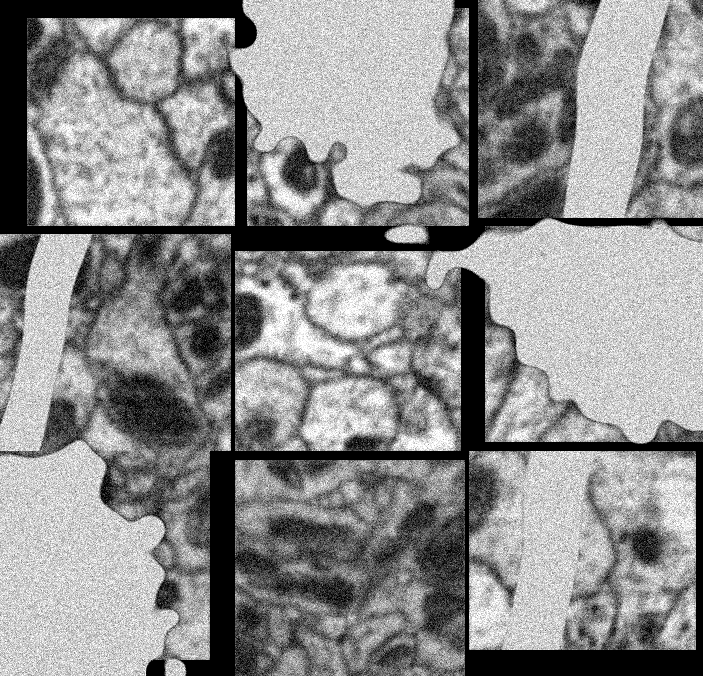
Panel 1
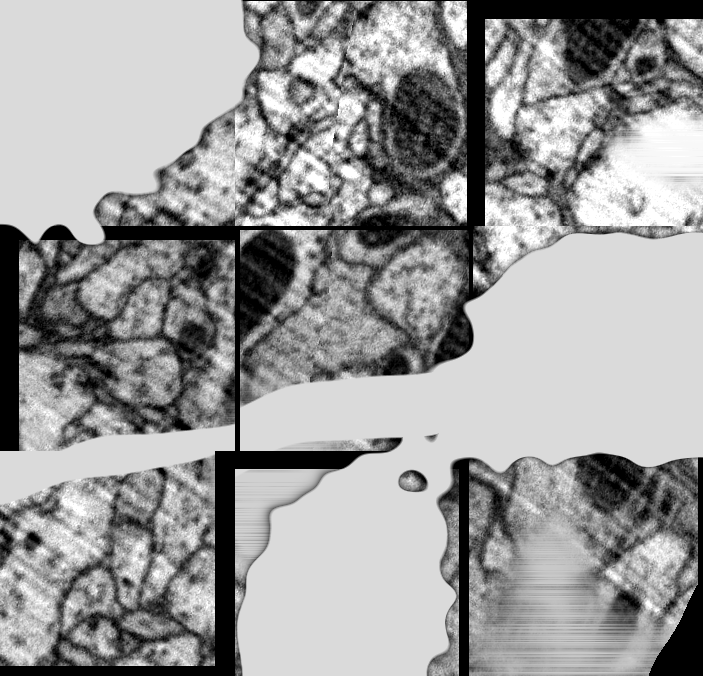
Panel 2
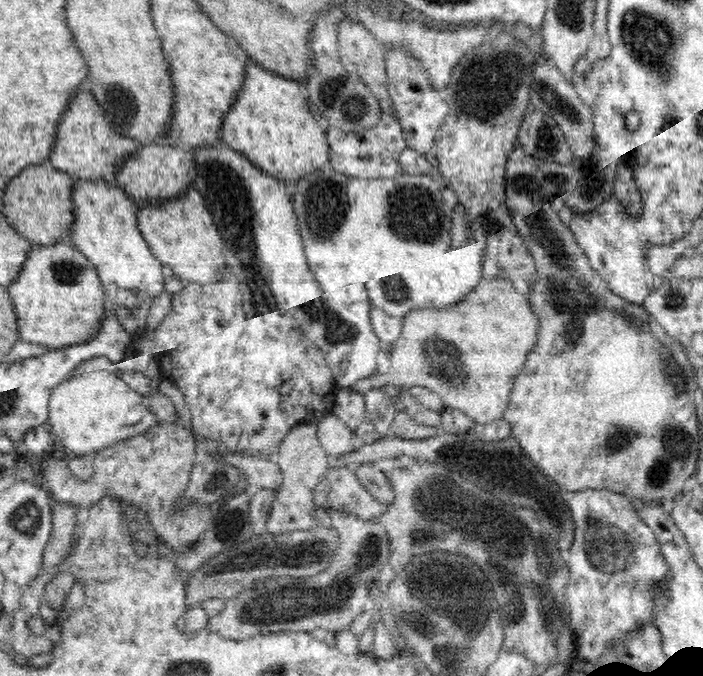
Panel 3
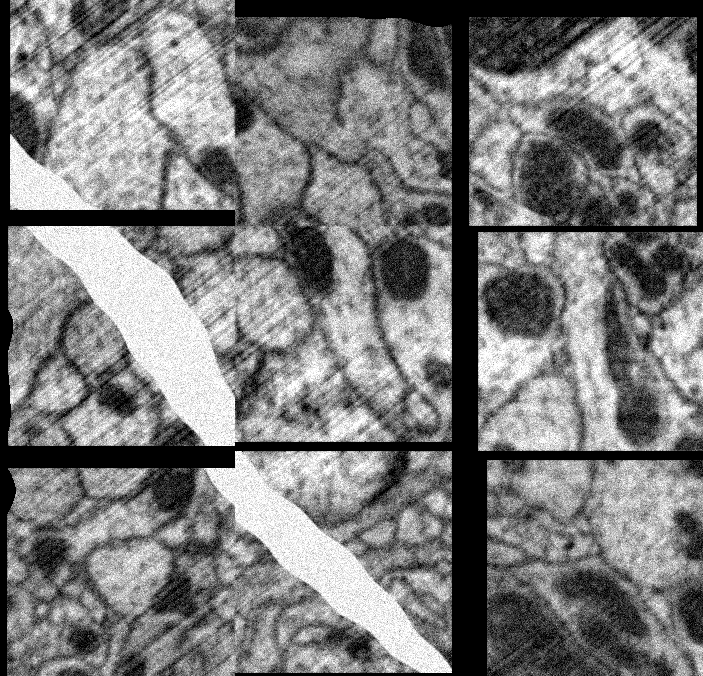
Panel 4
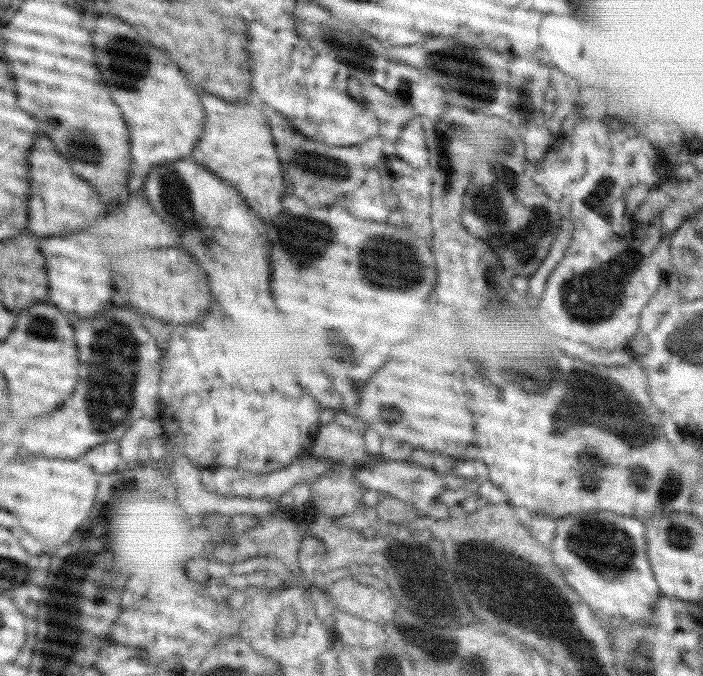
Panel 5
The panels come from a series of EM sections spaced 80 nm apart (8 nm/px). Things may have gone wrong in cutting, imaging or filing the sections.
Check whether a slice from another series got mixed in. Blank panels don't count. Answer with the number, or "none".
2

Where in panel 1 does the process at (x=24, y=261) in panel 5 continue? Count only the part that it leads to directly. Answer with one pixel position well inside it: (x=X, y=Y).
(x=145, y=64)

